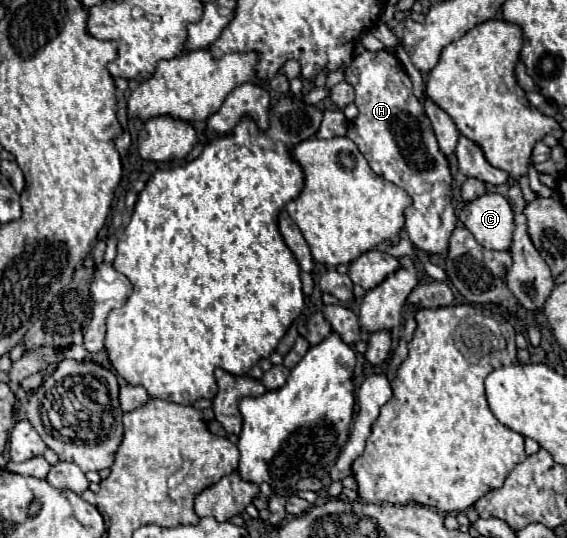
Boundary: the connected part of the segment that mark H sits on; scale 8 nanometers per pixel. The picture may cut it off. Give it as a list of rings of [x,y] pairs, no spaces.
[[[362,51],[346,67],[346,81],[356,89],[358,117],[348,123],[348,137],[358,145],[374,173],[406,189],[414,205],[406,211],[406,231],[410,241],[434,255],[444,253],[448,237],[456,227],[452,207],[450,163],[440,153],[432,125],[412,91],[400,59],[390,51]]]

